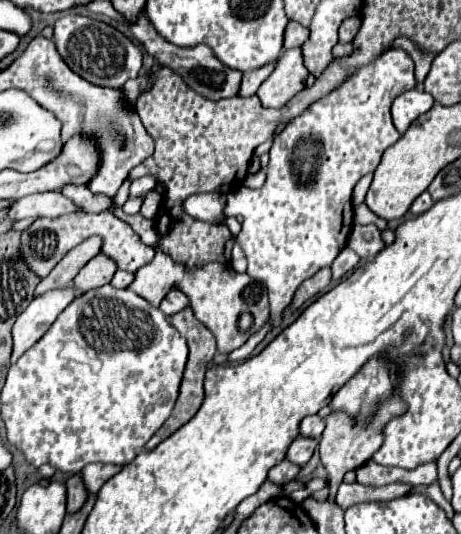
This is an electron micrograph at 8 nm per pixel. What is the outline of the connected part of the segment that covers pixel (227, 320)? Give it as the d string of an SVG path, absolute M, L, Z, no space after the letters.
M67 185L61 192L68 197L73 198L73 202L81 207L86 212L100 213L113 208L113 212L117 218L125 220L135 232L137 236L149 244L151 248L155 248L155 258L139 268L135 272L135 280L129 286L133 292L137 292L139 296L143 296L147 302L159 306L163 296L173 290L179 288L183 294L187 294L187 298L191 300L191 308L195 312L195 316L213 332L215 340L217 340L217 350L223 354L233 352L235 348L243 346L245 340L255 334L263 322L269 318L269 300L267 300L267 292L265 292L265 284L253 280L247 274L237 274L231 266L227 264L217 264L217 262L209 262L203 264L195 270L183 266L183 264L175 264L165 252L161 252L161 248L157 248L157 230L155 224L147 218L143 218L141 214L137 216L129 216L125 214L121 208L113 206L111 198L105 195L94 195L88 185Z

